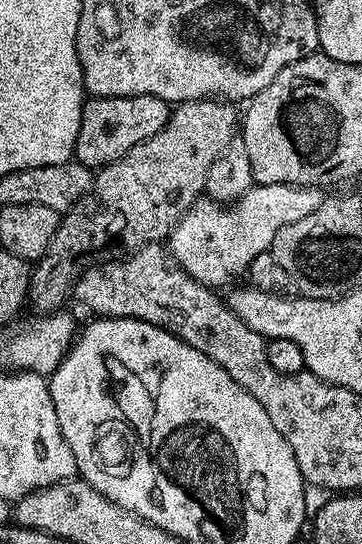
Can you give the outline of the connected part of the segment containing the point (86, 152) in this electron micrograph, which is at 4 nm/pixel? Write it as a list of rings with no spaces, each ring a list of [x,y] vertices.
[[[146,93],[136,97],[91,97],[83,102],[74,160],[88,167],[102,167],[121,159],[137,143],[157,135],[169,116],[168,102]]]

